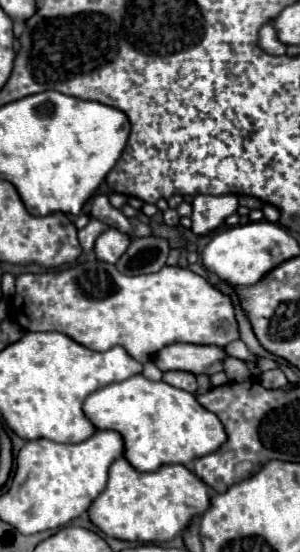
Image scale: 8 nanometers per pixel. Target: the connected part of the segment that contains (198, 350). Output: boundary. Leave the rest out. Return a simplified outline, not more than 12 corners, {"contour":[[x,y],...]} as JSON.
{"contour":[[173,343],[155,355],[161,371],[223,369],[221,347]]}

